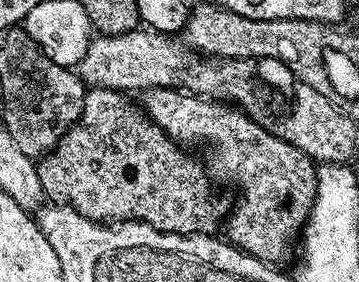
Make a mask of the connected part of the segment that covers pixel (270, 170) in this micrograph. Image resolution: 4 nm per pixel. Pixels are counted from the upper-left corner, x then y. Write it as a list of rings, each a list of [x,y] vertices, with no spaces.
[[[180,90],[170,91],[168,96],[169,112],[159,116],[159,120],[167,126],[169,135],[185,146],[206,144],[213,151],[213,156],[203,160],[208,175],[214,181],[230,180],[237,184],[241,197],[229,220],[228,243],[258,260],[287,259],[293,252],[297,231],[304,224],[306,227],[312,214],[317,188],[315,161],[295,146],[267,134],[236,106]]]

